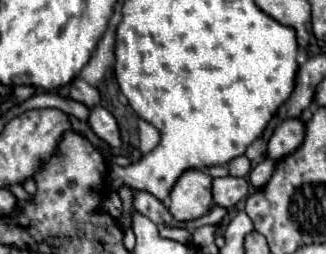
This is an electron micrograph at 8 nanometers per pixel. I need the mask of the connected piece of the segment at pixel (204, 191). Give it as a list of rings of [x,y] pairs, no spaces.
[[[187,170],[181,174],[169,196],[169,212],[177,222],[189,222],[209,214],[213,178],[203,170]]]

